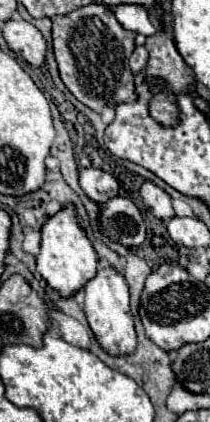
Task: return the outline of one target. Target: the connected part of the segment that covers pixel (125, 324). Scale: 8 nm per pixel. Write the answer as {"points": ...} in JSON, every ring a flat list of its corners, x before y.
{"points":[[113,266,99,268,97,274,91,280,87,280,83,292,85,292,85,316,101,348,117,356,131,354,135,350,137,336,135,336,133,316,129,310,129,288,123,274,117,272]]}

